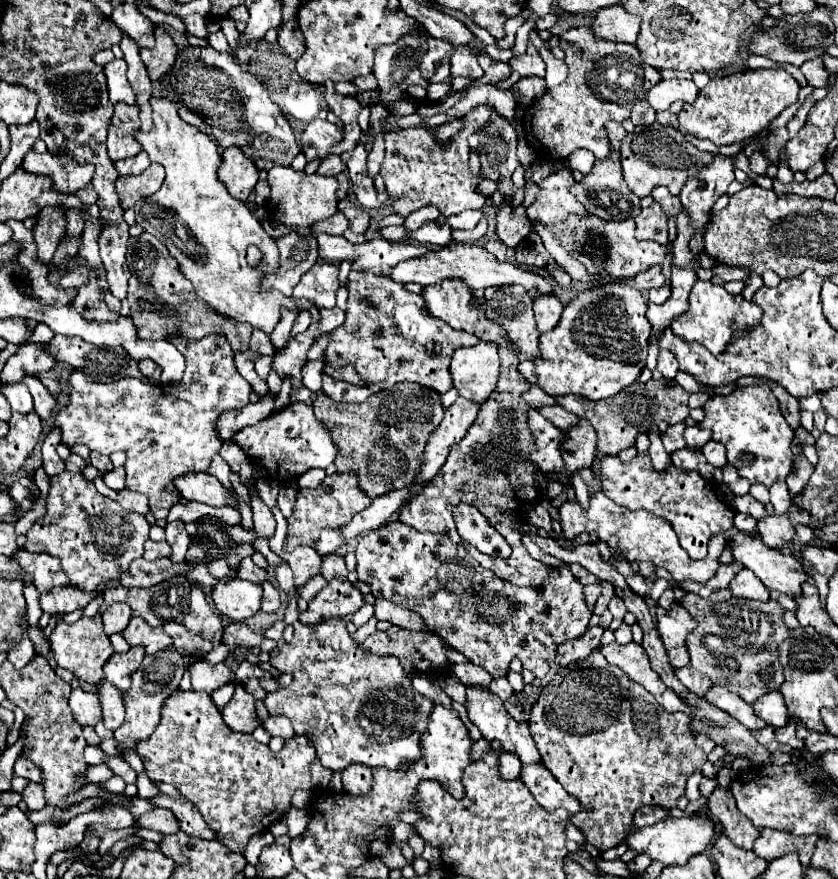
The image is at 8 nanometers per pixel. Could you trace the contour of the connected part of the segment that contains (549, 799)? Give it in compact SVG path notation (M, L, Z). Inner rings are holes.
M522 765L520 779L532 791L536 803L540 803L544 809L554 811L558 807L564 807L570 815L580 811L580 803L564 791L564 787L552 777L552 773L544 765Z

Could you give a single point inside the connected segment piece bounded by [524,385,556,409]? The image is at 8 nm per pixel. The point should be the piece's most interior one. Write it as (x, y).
(536, 398)

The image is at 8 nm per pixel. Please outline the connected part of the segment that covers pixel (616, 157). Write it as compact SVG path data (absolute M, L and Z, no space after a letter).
M608 121L606 123L606 131L608 131L608 141L612 147L612 155L608 155L608 159L598 159L592 167L592 171L588 175L582 177L582 181L574 183L572 193L574 197L586 207L588 213L594 213L596 217L602 219L612 219L612 221L622 221L624 217L634 217L640 211L640 205L630 201L632 199L632 191L626 187L624 179L622 179L622 167L620 167L620 141L626 137L626 131L620 123L616 121Z

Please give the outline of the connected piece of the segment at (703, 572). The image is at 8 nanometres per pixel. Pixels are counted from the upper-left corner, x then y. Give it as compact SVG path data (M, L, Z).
M596 491L594 495L590 495L590 505L584 509L578 499L566 499L562 501L562 505L558 507L558 517L560 517L560 525L562 525L562 533L568 539L578 537L582 531L594 531L600 535L602 541L606 541L608 545L612 545L614 549L622 551L624 557L628 561L652 561L658 567L664 567L666 571L670 571L674 581L698 581L698 583L706 583L710 577L714 577L716 569L720 567L720 555L728 543L728 535L720 533L714 535L708 543L708 555L706 559L694 561L688 557L688 553L680 547L678 537L674 533L674 529L668 525L666 519L656 517L652 513L640 511L634 513L626 507L616 505L612 499L608 499L602 491Z

